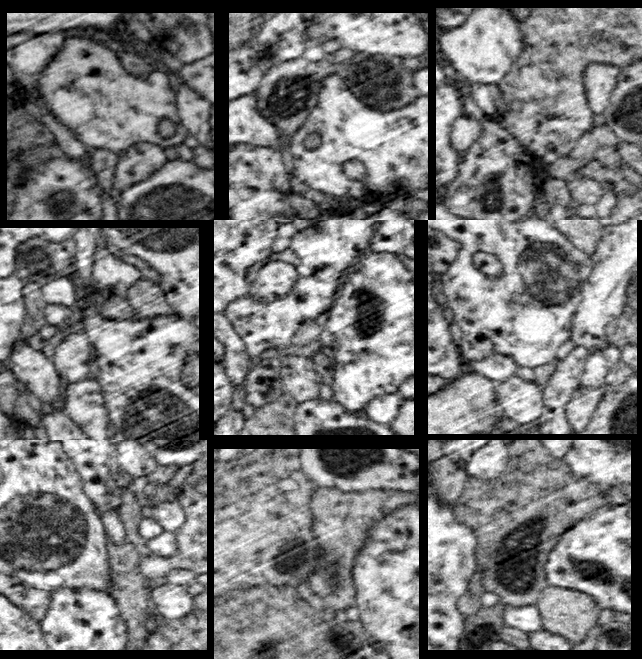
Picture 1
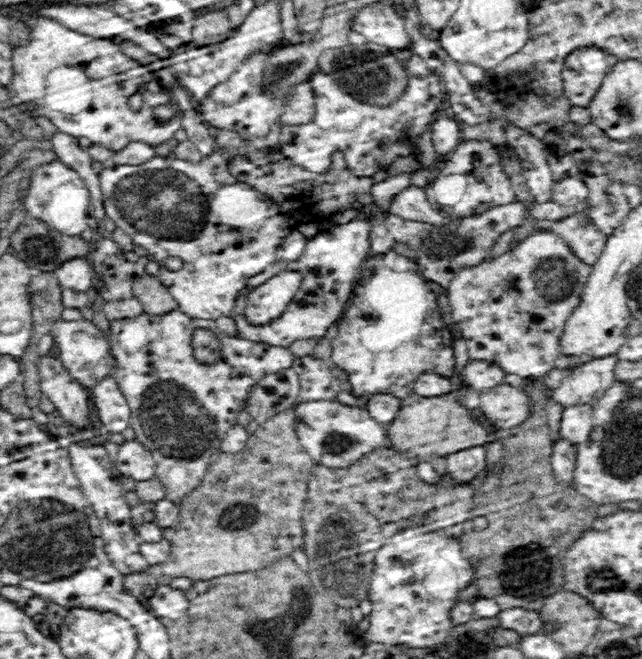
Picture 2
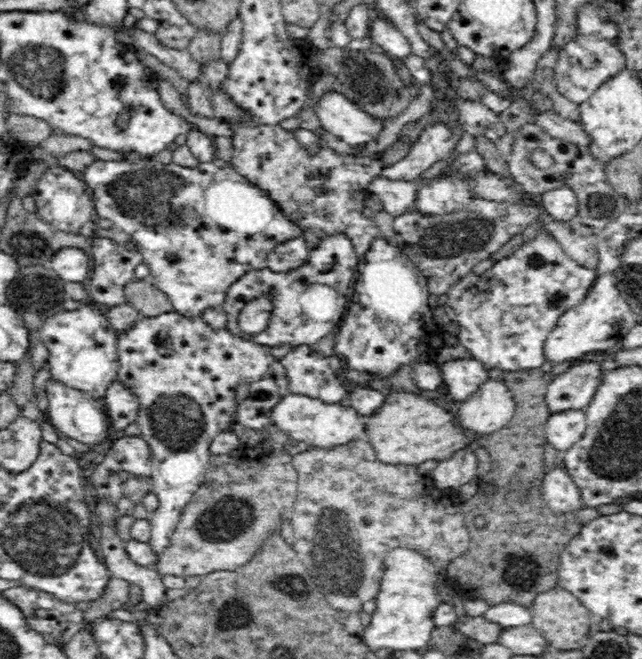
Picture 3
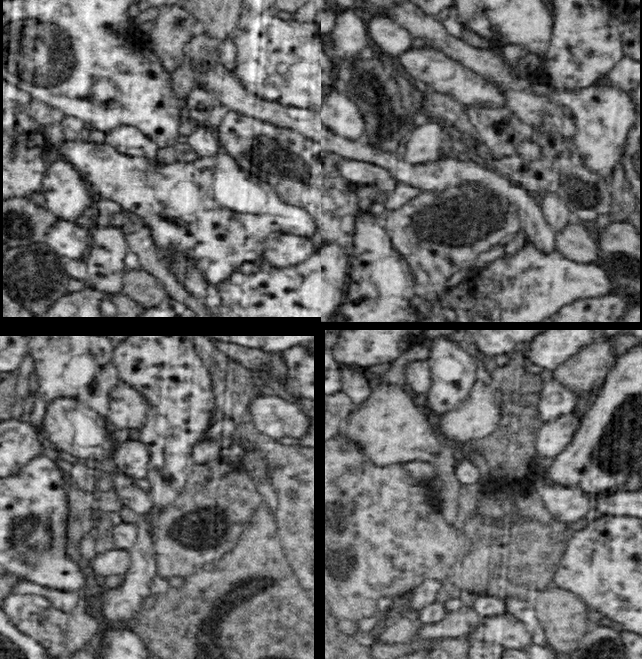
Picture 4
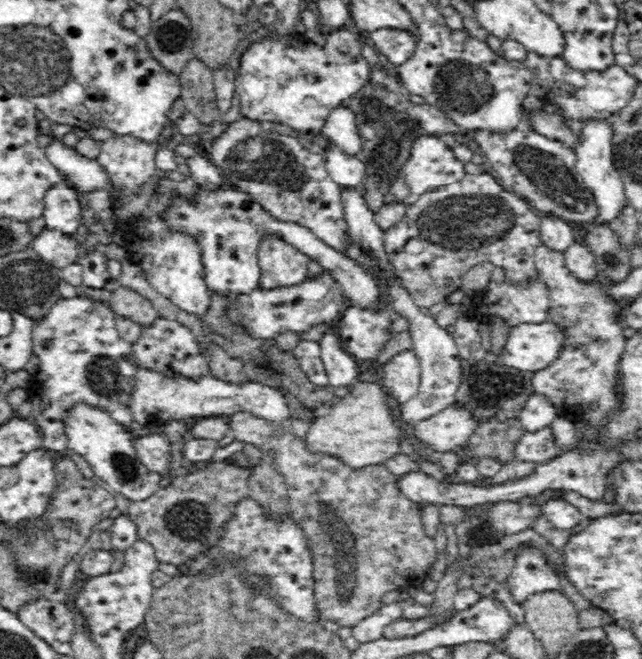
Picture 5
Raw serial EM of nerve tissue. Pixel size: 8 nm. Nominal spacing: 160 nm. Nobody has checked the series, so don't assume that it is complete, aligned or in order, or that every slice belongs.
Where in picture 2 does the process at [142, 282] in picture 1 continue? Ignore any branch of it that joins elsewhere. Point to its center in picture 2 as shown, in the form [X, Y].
[157, 299]

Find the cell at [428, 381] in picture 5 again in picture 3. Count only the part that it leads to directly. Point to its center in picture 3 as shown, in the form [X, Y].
[463, 377]

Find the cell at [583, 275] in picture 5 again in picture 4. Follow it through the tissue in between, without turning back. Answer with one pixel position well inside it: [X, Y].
[574, 241]

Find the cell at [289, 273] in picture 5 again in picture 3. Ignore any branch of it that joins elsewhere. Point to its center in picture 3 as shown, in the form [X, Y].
[286, 257]

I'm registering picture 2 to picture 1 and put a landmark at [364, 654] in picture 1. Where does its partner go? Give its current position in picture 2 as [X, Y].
[374, 645]

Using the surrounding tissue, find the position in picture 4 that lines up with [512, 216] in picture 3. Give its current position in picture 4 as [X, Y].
[509, 208]

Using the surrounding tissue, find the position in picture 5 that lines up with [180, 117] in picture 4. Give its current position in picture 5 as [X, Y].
[177, 130]

